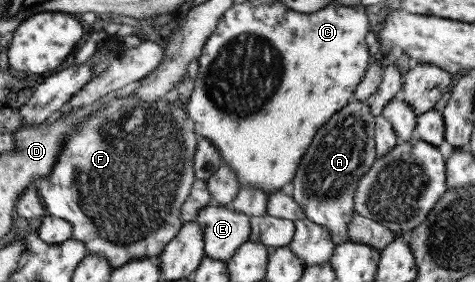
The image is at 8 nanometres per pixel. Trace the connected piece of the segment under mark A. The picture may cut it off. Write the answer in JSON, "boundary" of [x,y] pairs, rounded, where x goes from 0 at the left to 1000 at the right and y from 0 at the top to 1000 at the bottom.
{"boundary":[[[743,351],[669,454],[606,663],[615,706],[636,741],[640,770],[686,805],[703,872],[735,855],[728,798],[741,770],[745,684],[758,628],[787,582],[789,411],[768,358]]]}

